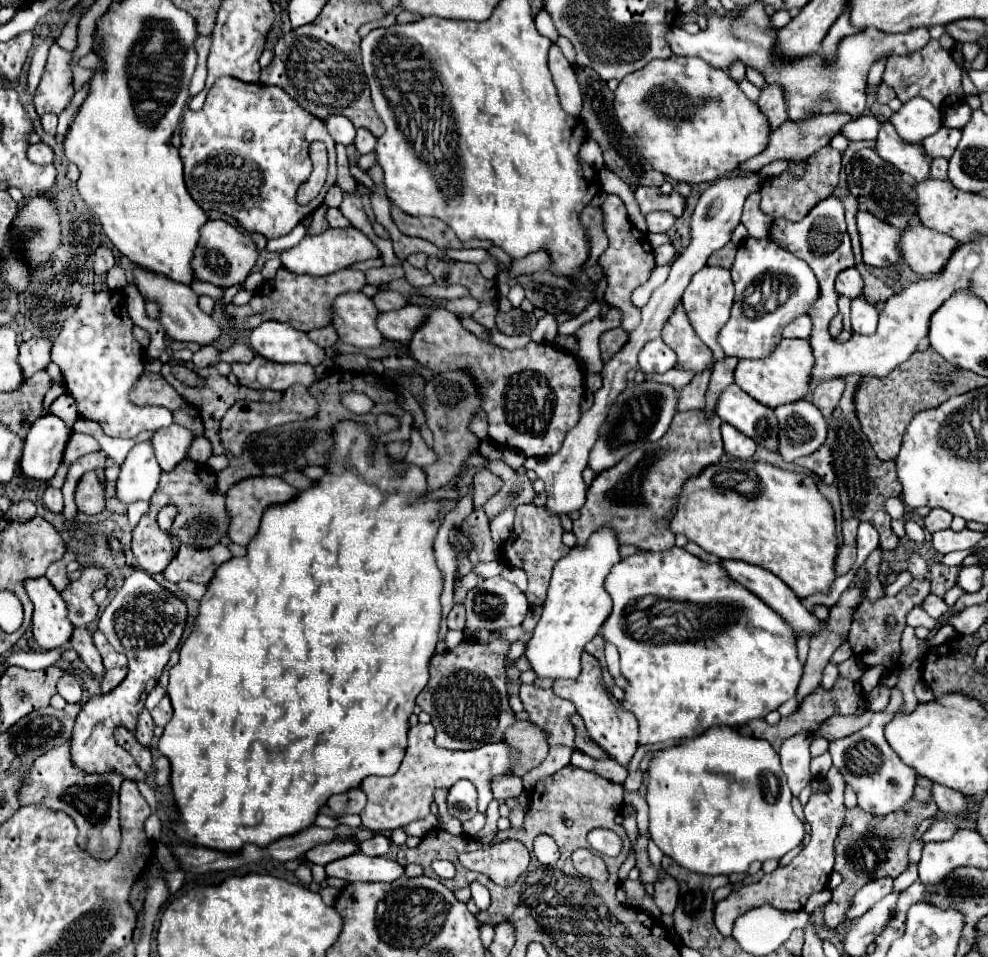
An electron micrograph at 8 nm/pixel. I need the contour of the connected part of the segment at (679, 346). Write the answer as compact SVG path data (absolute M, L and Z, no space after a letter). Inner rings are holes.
M682 305L674 311L674 315L664 325L662 339L668 347L676 351L678 365L682 369L690 369L698 375L712 363L712 353L708 351L708 347L704 347L704 343L700 343L700 337L692 331L692 325L684 315Z

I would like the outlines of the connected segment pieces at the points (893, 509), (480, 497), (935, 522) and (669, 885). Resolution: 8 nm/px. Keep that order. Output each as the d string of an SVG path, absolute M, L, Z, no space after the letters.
M890 497L890 499L886 501L886 511L888 511L888 515L890 515L892 519L900 519L900 517L904 515L904 503L902 503L902 499Z
M480 469L474 479L472 479L474 491L472 491L472 501L474 507L482 507L498 489L500 489L500 481L496 479L496 475L492 475L488 469Z
M932 509L926 517L924 517L924 529L928 529L930 533L948 529L952 523L952 515L944 509Z
M664 875L664 879L654 881L654 903L662 909L662 913L672 913L678 901L678 883L674 877Z

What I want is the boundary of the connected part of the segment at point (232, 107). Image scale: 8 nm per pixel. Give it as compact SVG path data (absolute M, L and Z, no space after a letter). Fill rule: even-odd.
M220 77L212 85L212 89L206 95L206 103L200 111L184 111L182 113L182 125L180 125L180 157L184 163L184 179L186 187L192 195L192 199L204 209L204 211L220 211L236 219L236 223L246 229L248 233L260 233L266 239L276 239L286 233L290 233L304 217L308 217L314 209L318 209L324 201L326 191L336 183L336 143L332 141L326 125L316 115L310 115L280 87L266 87L266 85L248 85L244 81L238 81L234 77ZM252 131L252 139L246 141L244 133ZM322 141L328 147L330 157L330 169L324 187L320 189L318 197L312 199L308 205L296 203L296 191L298 187L308 181L312 173L312 161L308 155L310 143Z

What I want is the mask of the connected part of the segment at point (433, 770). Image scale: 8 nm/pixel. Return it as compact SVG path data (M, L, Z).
M414 725L408 729L408 747L400 769L392 777L366 777L362 781L362 791L368 795L368 803L362 817L362 827L374 833L390 833L402 825L424 819L430 813L430 803L434 801L434 789L450 787L460 779L468 779L478 789L478 812L485 813L492 801L492 791L488 787L490 779L508 773L508 763L512 751L504 743L488 743L472 751L448 751L434 745L432 725Z

